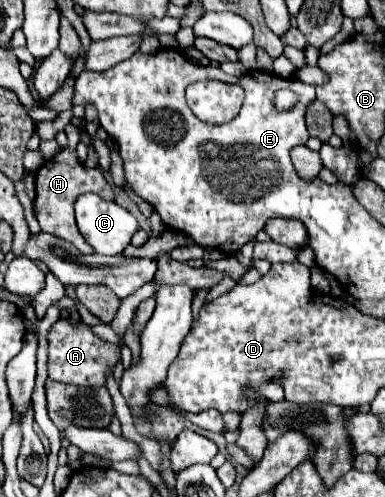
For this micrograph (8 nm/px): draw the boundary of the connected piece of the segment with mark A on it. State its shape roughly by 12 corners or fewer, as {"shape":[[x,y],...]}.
{"shape":[[84,322],[48,330],[48,376],[106,386],[120,348]]}

